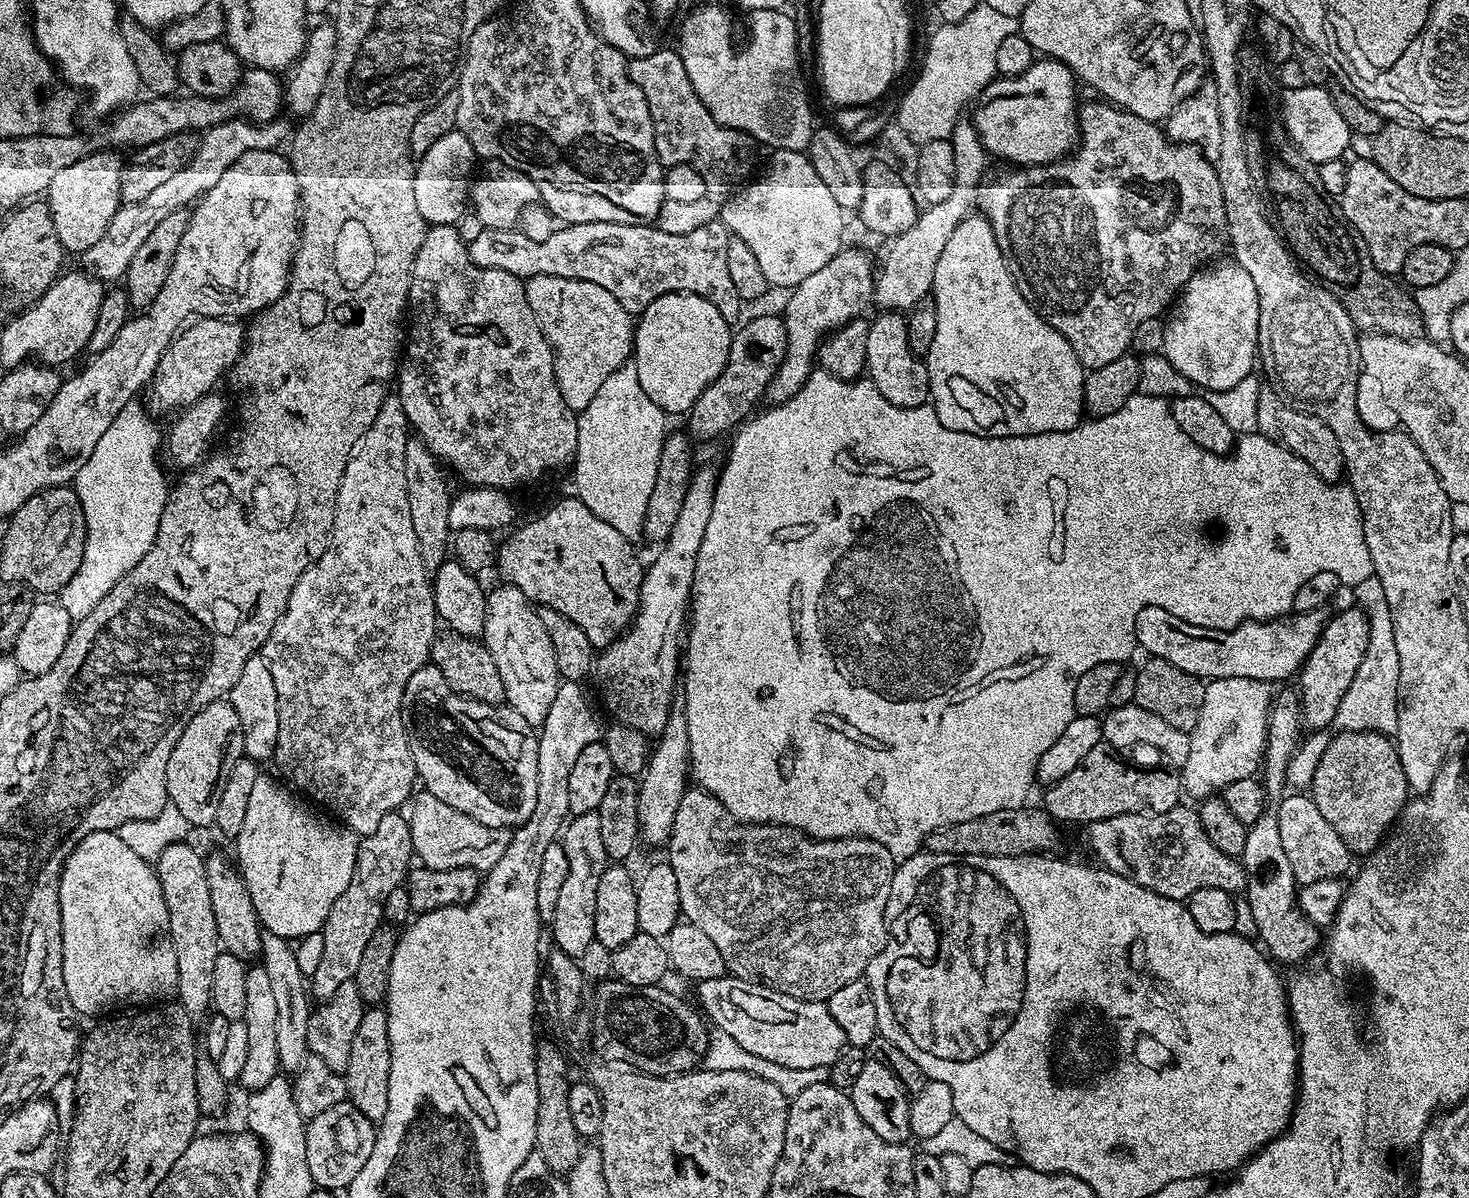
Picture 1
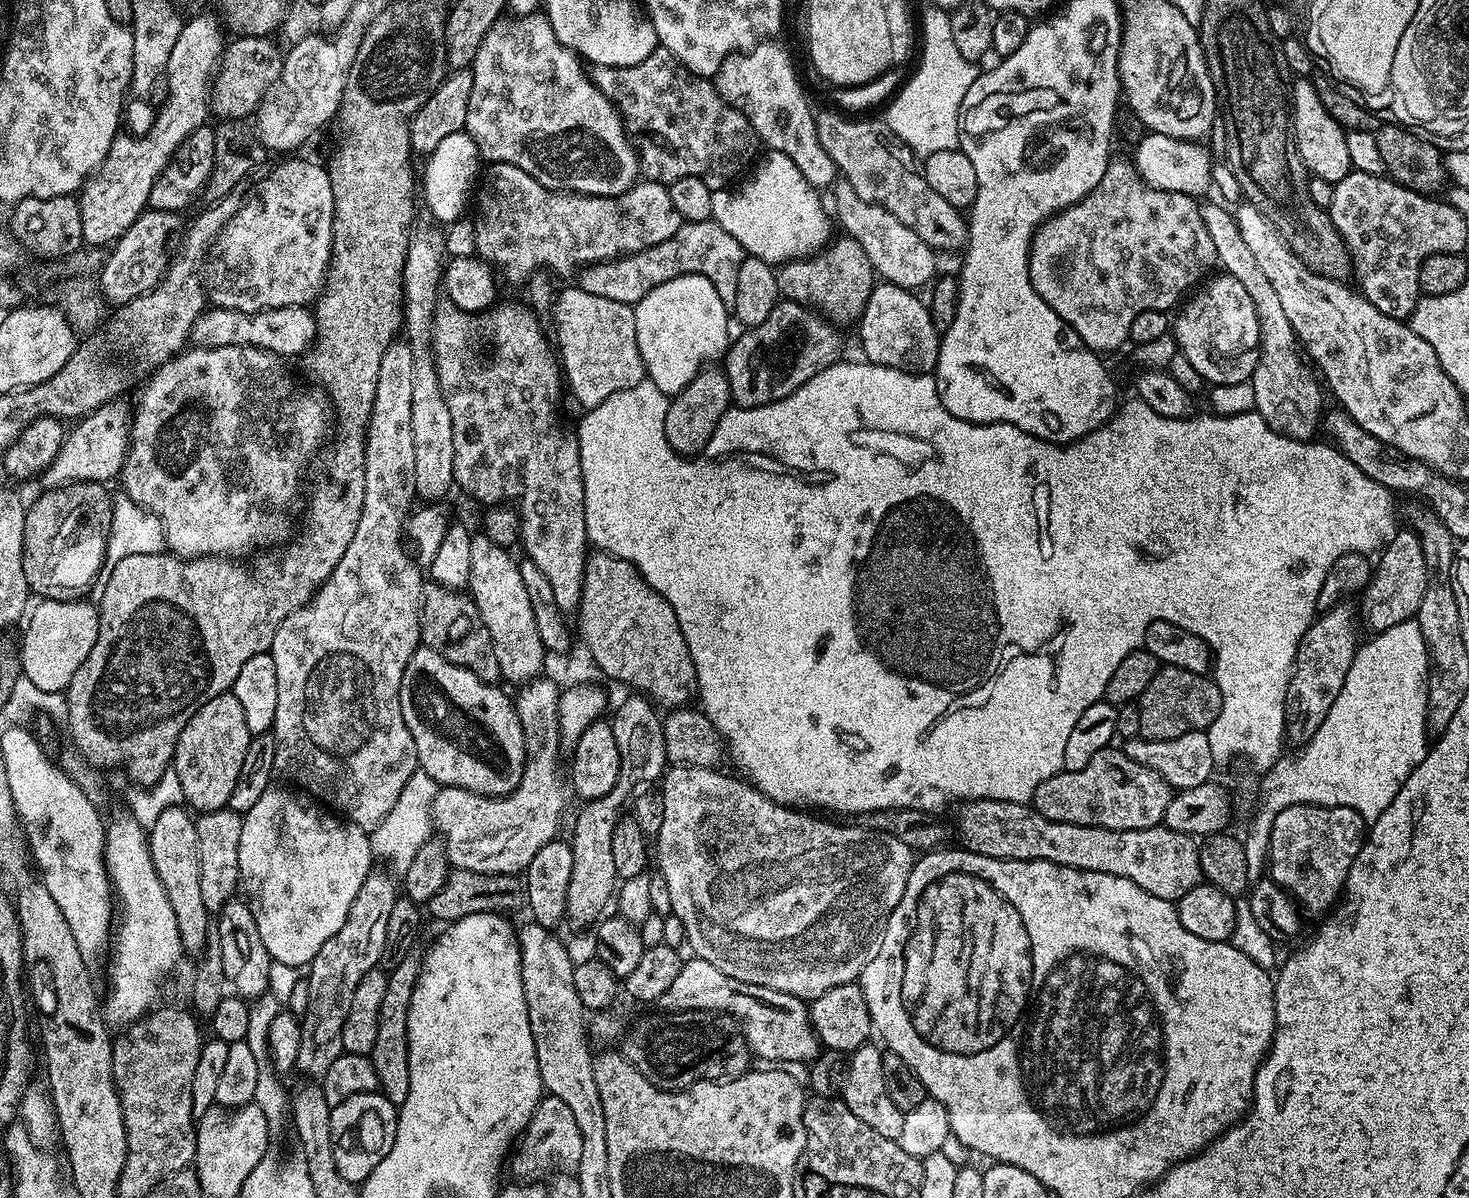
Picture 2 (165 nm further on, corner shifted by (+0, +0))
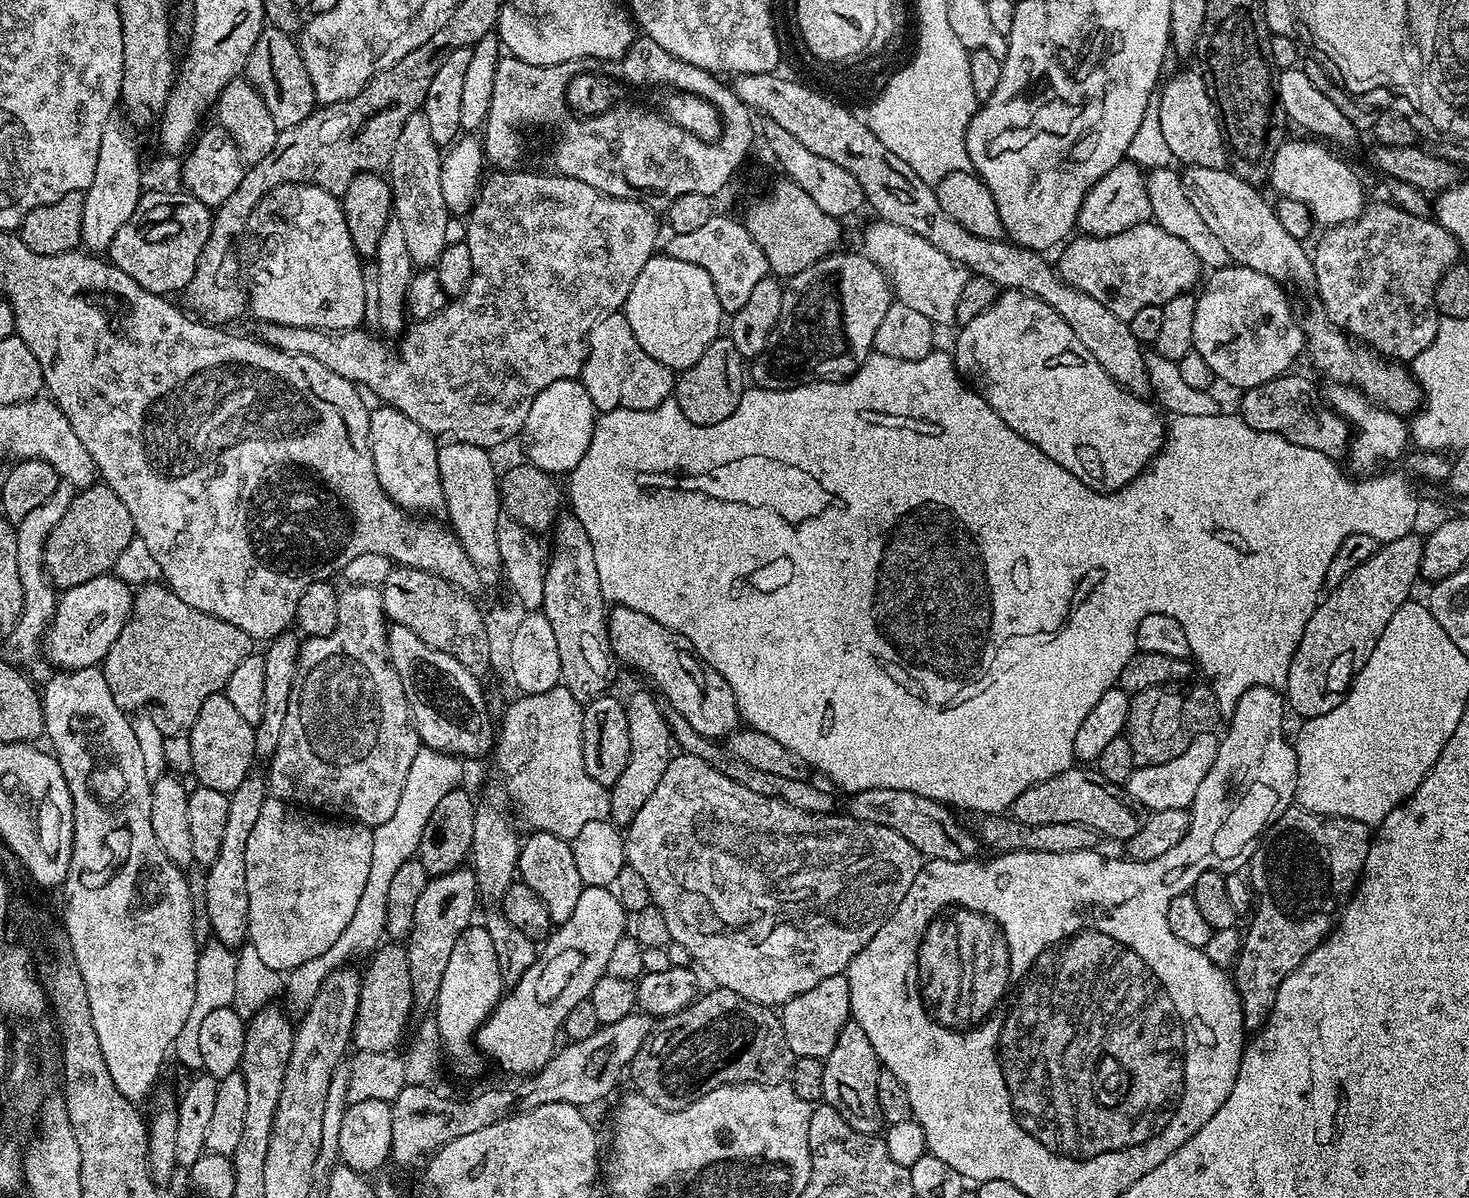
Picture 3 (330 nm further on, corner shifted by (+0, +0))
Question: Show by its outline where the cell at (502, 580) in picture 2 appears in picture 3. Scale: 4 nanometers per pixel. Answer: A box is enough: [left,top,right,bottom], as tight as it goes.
[438,442,502,570]

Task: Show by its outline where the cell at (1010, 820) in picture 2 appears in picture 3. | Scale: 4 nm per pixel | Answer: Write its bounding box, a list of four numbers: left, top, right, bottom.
[847,788,978,862]

